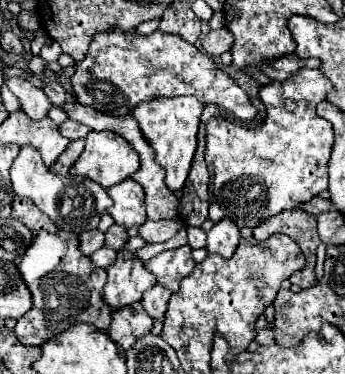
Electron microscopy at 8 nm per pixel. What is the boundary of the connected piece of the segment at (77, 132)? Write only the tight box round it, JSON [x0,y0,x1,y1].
[59,119,91,141]

